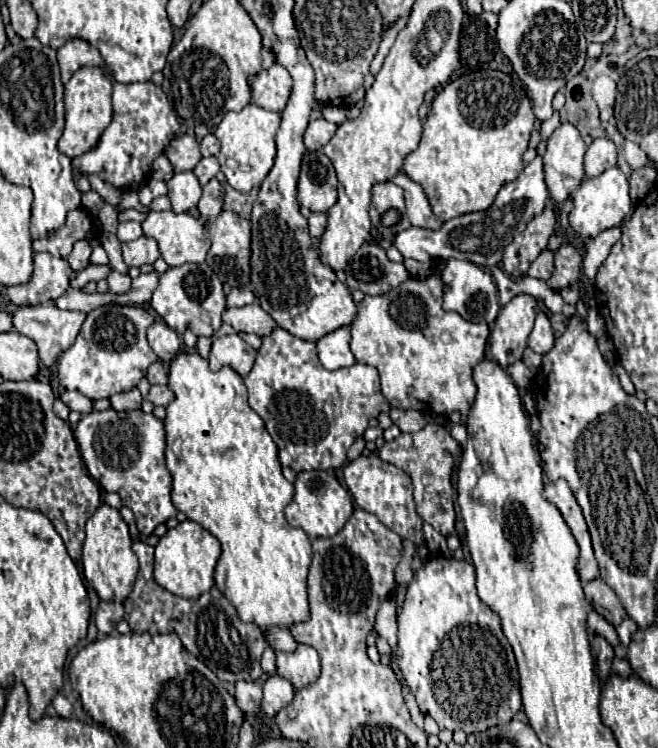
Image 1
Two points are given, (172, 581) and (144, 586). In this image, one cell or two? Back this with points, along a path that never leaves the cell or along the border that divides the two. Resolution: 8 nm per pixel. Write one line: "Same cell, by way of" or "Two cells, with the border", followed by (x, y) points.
Two cells, with the border (154, 548), (154, 580), (163, 589), (169, 591), (169, 593), (184, 597), (185, 599), (196, 599), (203, 593), (210, 591), (214, 586)

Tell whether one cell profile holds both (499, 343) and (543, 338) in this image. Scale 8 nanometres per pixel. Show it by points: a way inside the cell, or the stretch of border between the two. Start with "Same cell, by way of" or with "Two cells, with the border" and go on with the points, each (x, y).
Two cells, with the border (528, 346), (528, 338), (531, 334), (531, 331), (533, 330), (536, 316), (538, 315), (538, 312), (540, 312), (540, 310), (544, 309)

